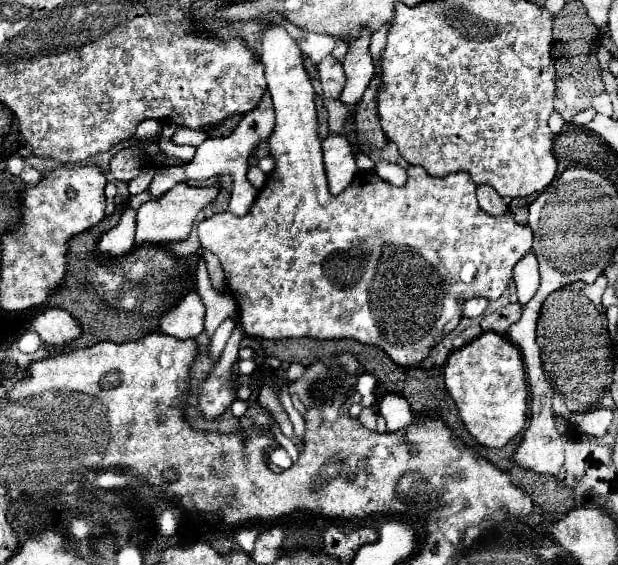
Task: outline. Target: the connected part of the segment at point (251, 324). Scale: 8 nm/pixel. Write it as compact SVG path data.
M270 25L262 33L260 59L262 59L264 69L266 69L268 91L272 95L274 111L276 111L276 125L274 125L274 129L268 137L270 157L274 159L276 165L274 165L272 173L268 173L264 187L258 191L258 197L256 197L252 209L244 217L236 217L236 215L230 215L230 213L218 213L210 219L200 221L200 225L198 225L198 237L200 237L202 247L212 251L222 263L226 283L228 283L230 293L232 293L232 297L234 297L234 301L240 309L242 327L246 327L244 331L248 335L260 337L260 339L286 339L286 337L356 339L364 345L374 345L374 347L384 349L388 353L388 357L392 361L396 361L396 365L400 365L400 367L418 367L422 363L422 359L426 359L430 355L432 347L438 341L442 341L442 337L458 325L458 321L462 317L464 303L468 299L472 299L472 297L498 299L504 293L504 289L508 287L508 283L512 279L512 267L516 265L516 261L520 261L520 257L524 257L532 249L532 229L528 225L516 223L512 219L512 215L488 217L476 201L476 185L474 185L472 177L468 177L468 173L454 173L454 175L448 175L448 177L432 177L422 167L408 167L406 169L406 173L408 173L406 185L404 187L394 187L388 181L384 181L382 177L378 177L376 173L358 171L354 181L340 195L332 195L328 191L321 140L318 137L314 89L312 89L312 83L306 75L300 47L296 45L296 41L292 41L292 37L288 37L288 33L284 33L284 29L280 29L280 25Z

